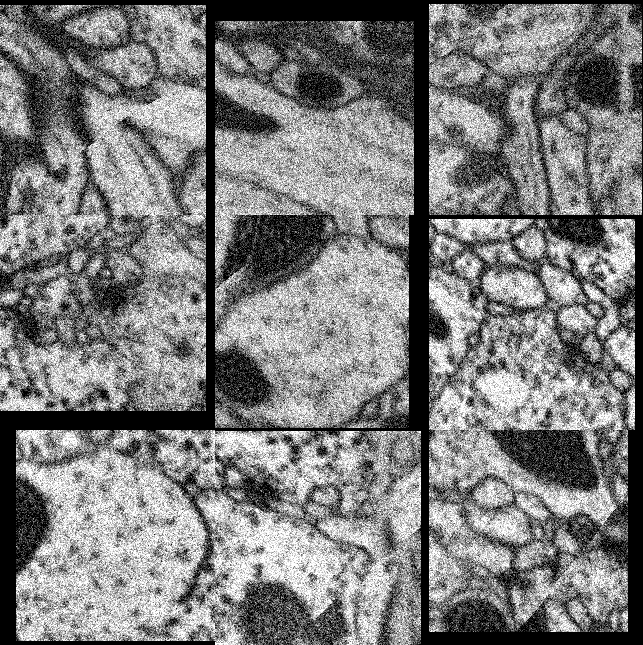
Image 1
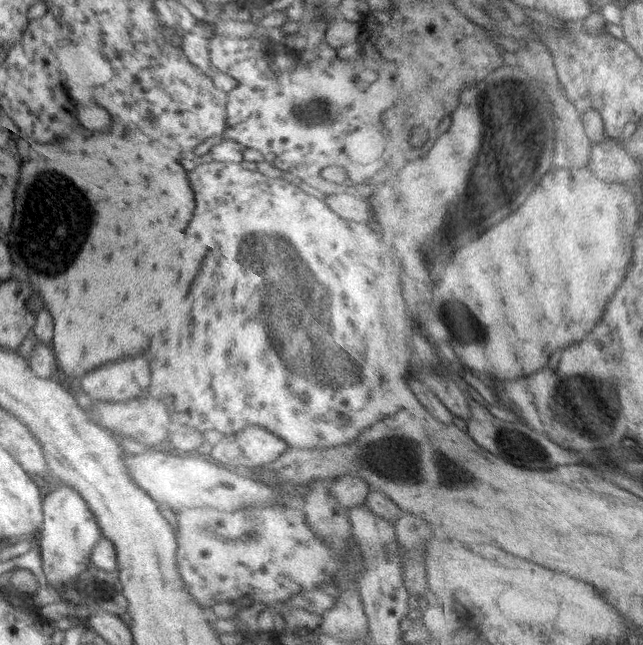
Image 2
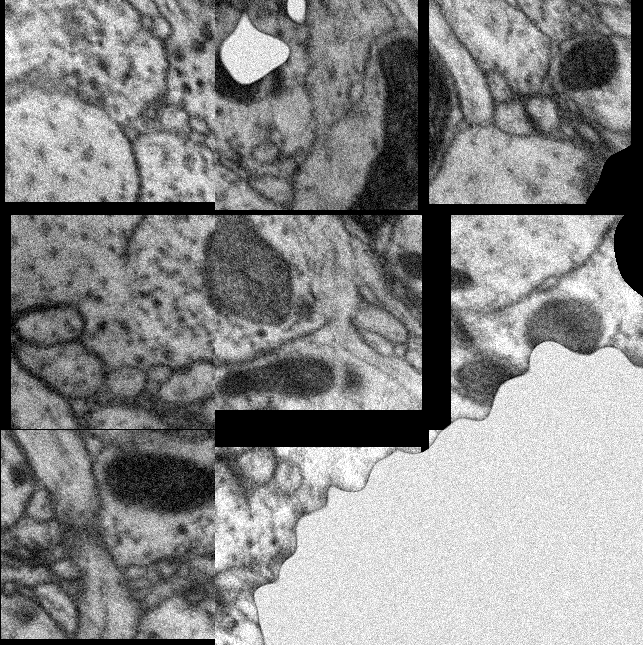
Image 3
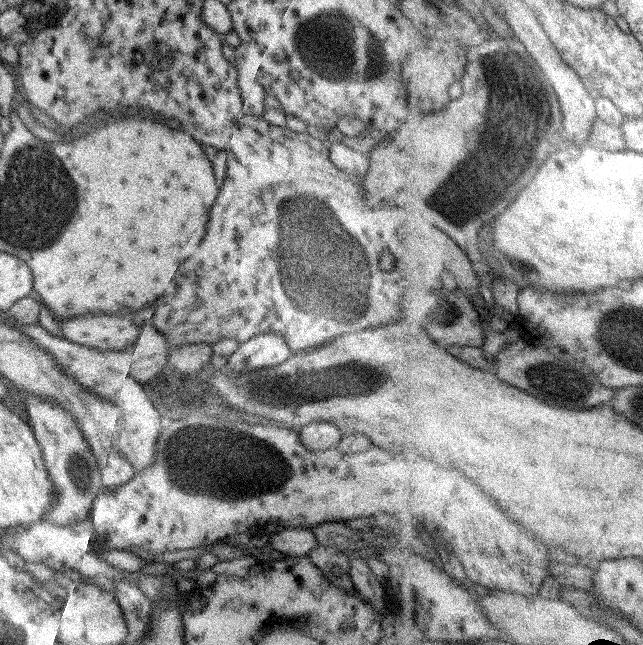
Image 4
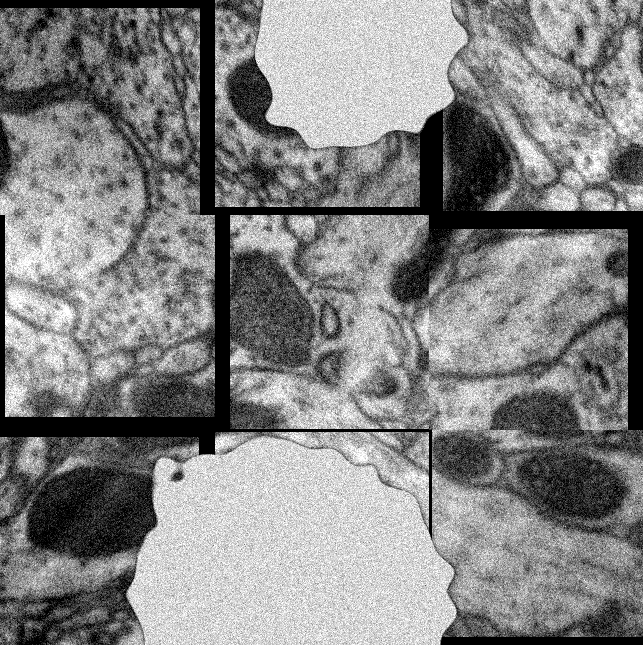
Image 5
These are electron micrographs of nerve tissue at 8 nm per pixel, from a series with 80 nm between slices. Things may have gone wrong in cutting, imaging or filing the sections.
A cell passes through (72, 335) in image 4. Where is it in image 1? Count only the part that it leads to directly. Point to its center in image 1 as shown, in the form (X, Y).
(97, 29)

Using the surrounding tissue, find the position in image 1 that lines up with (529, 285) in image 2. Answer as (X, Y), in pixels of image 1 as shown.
(331, 338)

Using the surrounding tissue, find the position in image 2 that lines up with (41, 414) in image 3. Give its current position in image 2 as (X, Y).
(103, 464)

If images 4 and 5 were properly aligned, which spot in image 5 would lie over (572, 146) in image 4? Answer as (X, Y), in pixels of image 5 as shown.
(500, 234)

